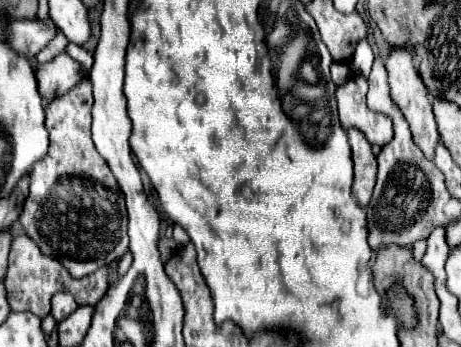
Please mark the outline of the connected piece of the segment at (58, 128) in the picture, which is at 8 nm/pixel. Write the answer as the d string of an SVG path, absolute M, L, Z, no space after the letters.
M87 77L67 95L49 103L45 111L49 153L29 173L29 197L19 217L37 247L45 255L59 259L73 277L91 275L99 267L119 261L129 251L125 197L107 161L91 141L91 105L93 93Z

